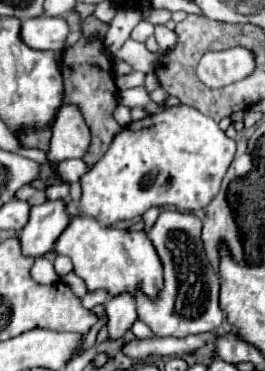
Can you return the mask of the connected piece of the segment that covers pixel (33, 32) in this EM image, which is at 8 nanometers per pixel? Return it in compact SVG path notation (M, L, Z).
M31 18L23 20L21 38L33 50L61 50L65 38L69 34L69 26L63 18Z

